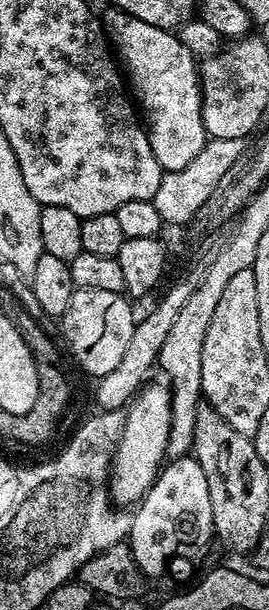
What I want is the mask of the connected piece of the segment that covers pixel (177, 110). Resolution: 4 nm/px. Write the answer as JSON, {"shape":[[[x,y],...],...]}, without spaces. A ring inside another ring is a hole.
{"shape":[[[121,16],[118,19],[113,38],[111,34],[111,46],[123,63],[123,74],[136,105],[149,113],[147,133],[151,152],[155,152],[162,171],[185,170],[207,143],[201,111],[203,78],[197,75],[197,62],[193,59],[196,57],[188,45],[182,39],[180,42],[173,38],[177,36],[172,33],[151,28],[151,24],[143,24],[137,18]]]}

